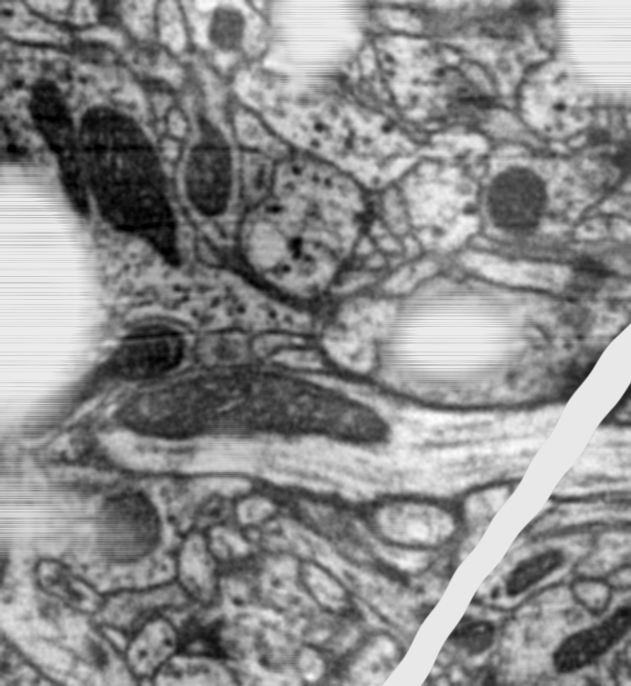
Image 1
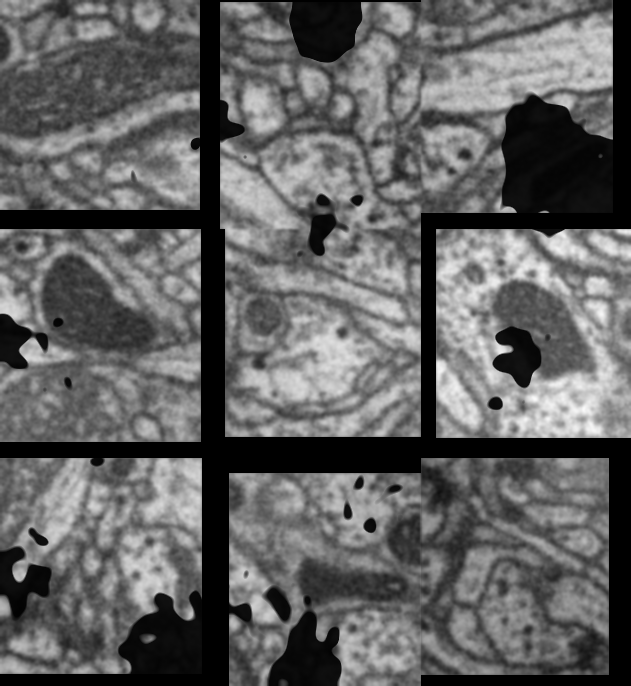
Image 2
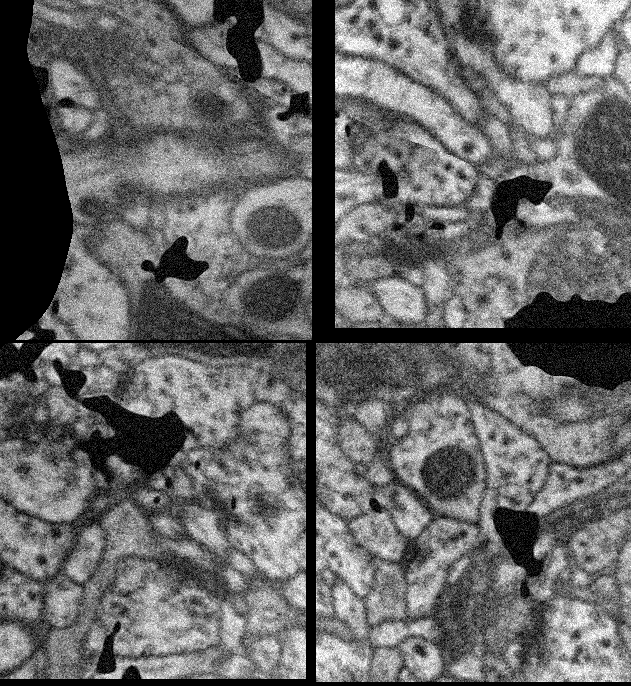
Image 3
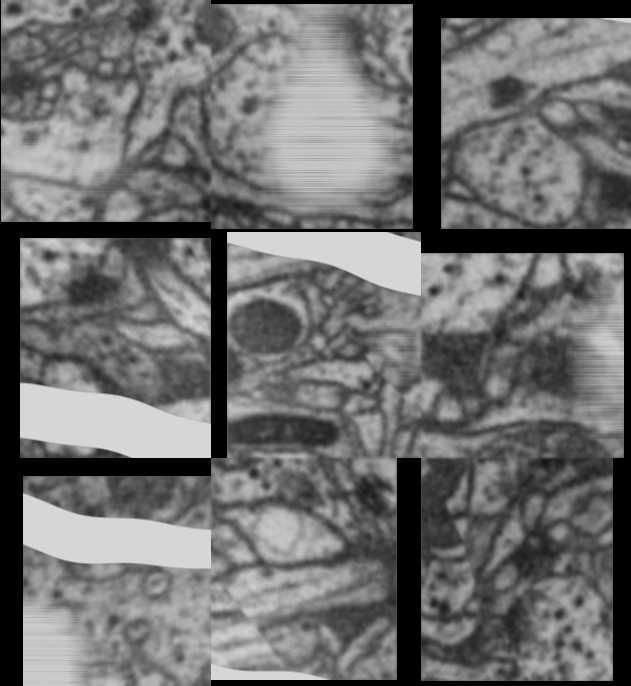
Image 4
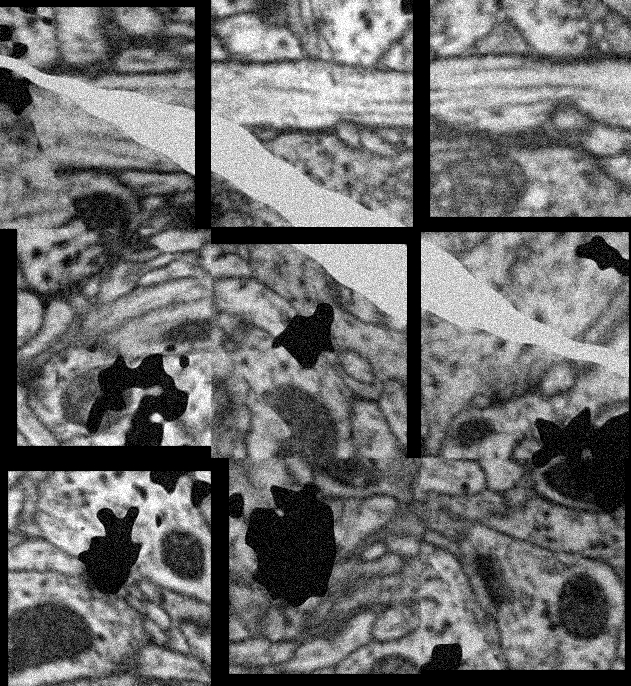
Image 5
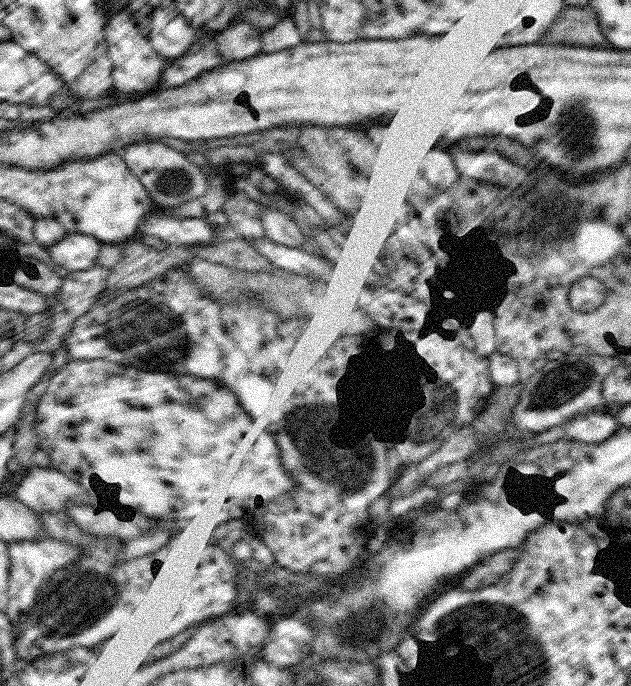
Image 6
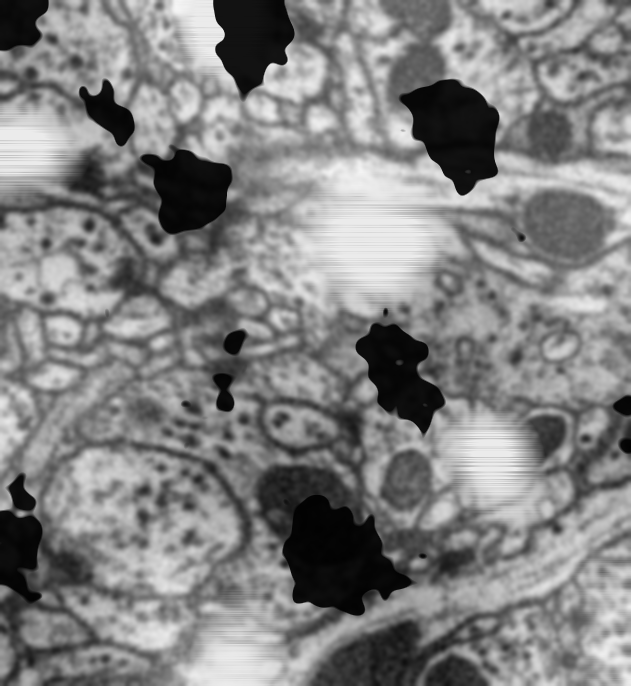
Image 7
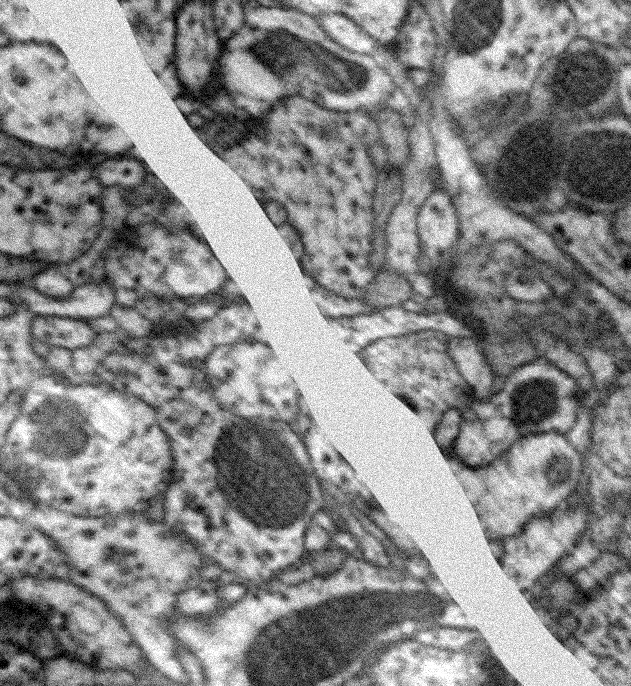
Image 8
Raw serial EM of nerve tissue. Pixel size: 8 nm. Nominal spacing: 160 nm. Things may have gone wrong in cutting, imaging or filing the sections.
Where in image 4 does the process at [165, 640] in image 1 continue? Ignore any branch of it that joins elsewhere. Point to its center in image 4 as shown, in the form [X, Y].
[263, 116]

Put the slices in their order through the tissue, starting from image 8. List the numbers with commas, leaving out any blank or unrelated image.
8, 7, 6, 5, 4, 3, 2, 1

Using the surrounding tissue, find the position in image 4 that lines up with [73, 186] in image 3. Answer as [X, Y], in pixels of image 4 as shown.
[474, 79]

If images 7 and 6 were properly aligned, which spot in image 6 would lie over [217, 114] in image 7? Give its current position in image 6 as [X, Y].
[211, 50]

